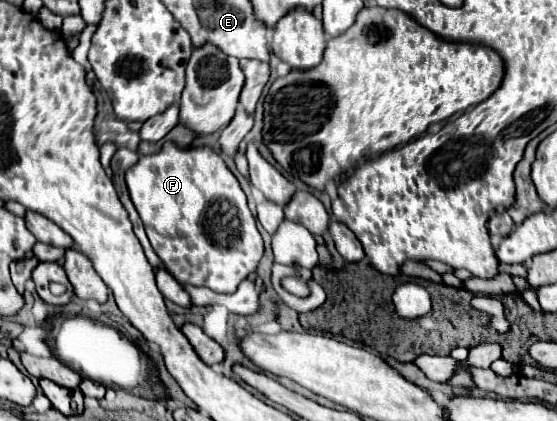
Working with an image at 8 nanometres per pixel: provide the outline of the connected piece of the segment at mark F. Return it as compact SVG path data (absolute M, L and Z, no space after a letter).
M165 142L157 154L141 156L139 162L125 172L125 182L155 254L179 284L207 286L215 292L233 292L239 282L257 270L263 256L263 238L253 222L245 192L213 148L179 148L173 142Z

